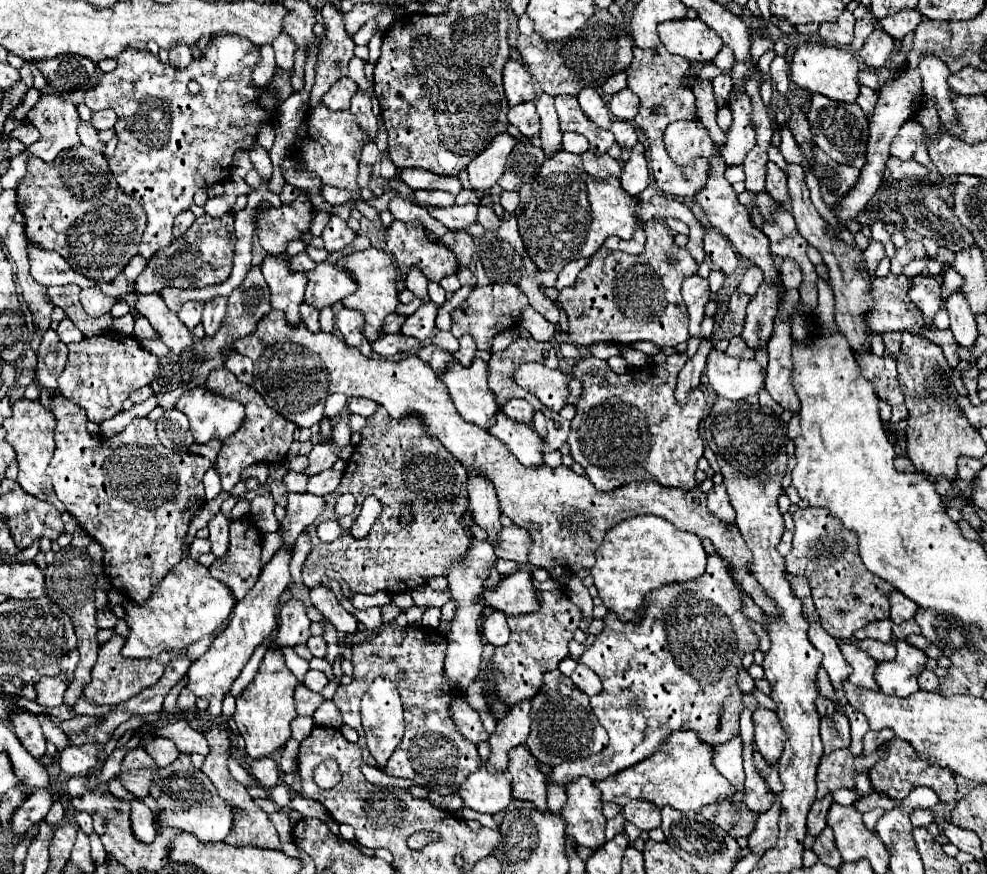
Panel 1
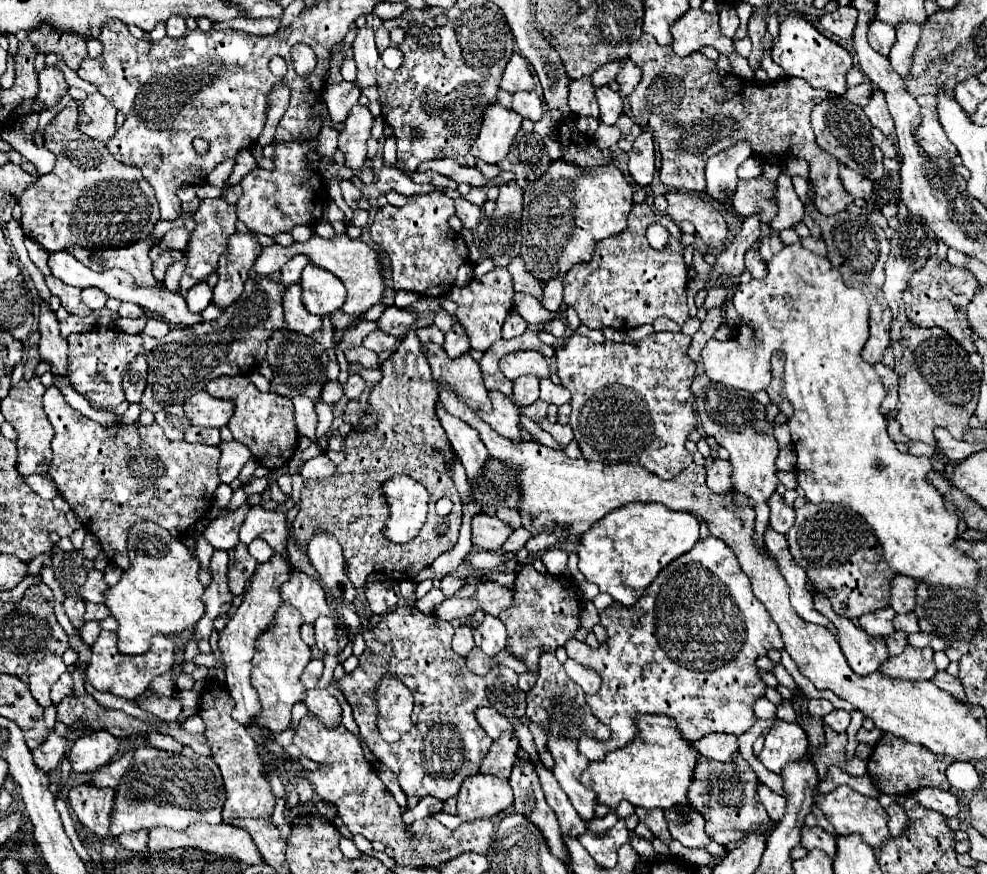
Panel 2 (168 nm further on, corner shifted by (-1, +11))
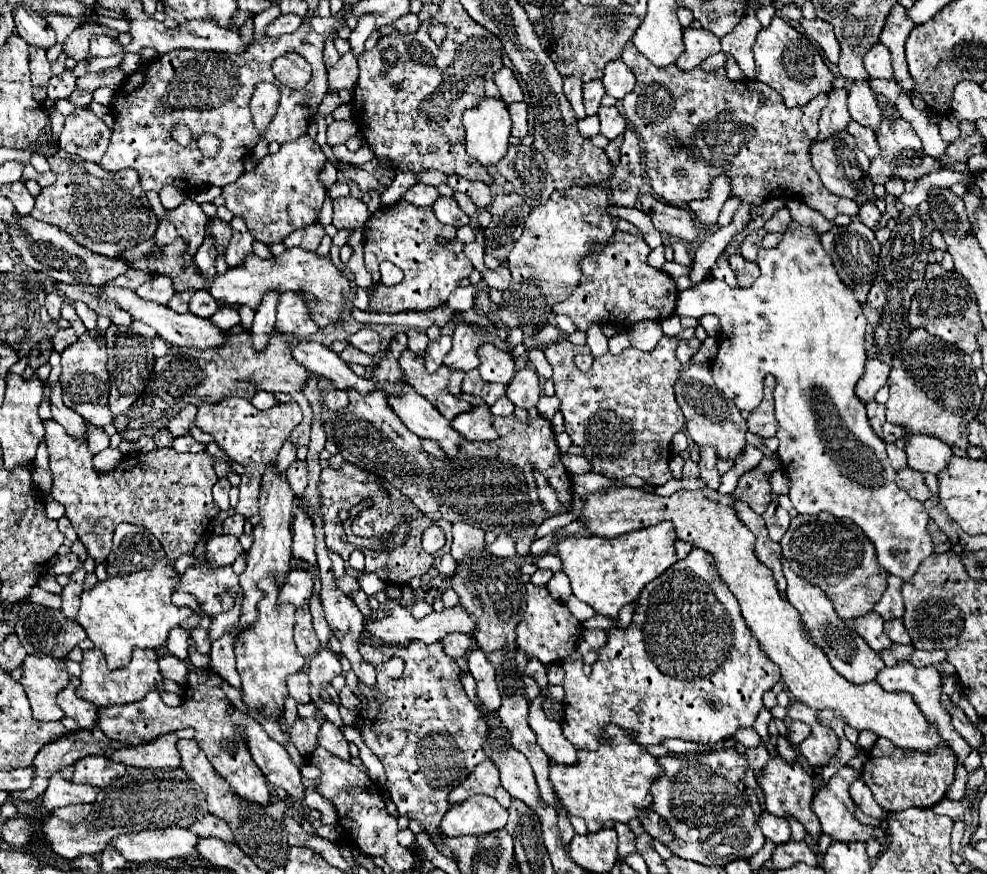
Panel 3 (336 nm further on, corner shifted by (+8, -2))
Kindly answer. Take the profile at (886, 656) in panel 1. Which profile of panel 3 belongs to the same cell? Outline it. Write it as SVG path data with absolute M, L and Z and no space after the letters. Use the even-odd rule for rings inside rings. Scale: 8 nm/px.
M892 645L890 649L880 651L880 657L886 663L886 667L892 667L892 665L896 665L900 661L908 661L912 653L914 653L912 645Z

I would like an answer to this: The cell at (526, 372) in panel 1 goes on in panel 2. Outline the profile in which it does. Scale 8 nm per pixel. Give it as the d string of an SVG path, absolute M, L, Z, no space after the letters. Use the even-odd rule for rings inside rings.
M513 352L513 354L507 354L507 356L503 356L499 366L501 366L501 372L509 380L515 380L523 374L533 374L539 380L551 376L549 362L539 352Z

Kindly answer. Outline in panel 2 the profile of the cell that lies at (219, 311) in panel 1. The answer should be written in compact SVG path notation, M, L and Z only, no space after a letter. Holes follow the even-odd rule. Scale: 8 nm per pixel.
M237 232L229 238L229 246L219 258L219 266L217 266L219 282L215 284L215 290L213 290L215 306L223 310L239 298L243 284L247 280L249 268L253 266L259 254L261 254L261 244L257 244L255 236Z

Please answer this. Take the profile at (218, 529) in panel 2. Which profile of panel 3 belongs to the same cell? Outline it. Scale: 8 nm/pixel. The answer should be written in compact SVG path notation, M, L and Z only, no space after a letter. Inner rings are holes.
M230 515L226 521L224 521L224 533L228 535L234 535L234 537L240 537L244 533L244 523L246 523L246 517L244 515Z

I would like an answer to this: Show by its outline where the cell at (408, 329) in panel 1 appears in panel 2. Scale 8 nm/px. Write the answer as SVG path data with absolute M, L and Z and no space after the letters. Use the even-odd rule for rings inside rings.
M389 306L383 316L379 318L379 328L387 334L395 334L397 338L403 338L407 334L407 330L415 324L417 320L417 312L415 310L407 310L407 308L397 308L397 306Z

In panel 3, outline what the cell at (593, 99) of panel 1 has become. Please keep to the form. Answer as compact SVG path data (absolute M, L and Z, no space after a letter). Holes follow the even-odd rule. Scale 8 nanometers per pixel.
M600 107L600 133L608 139L616 139L620 133L626 131L626 119L618 111L618 107Z

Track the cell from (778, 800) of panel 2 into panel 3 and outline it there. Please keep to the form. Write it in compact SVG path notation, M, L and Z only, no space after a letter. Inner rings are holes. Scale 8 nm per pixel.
M764 811L762 817L760 817L760 829L762 829L764 837L772 839L772 841L778 843L778 845L780 845L780 843L786 843L786 841L790 839L790 835L792 835L788 821L782 819L782 817L770 815L768 811Z

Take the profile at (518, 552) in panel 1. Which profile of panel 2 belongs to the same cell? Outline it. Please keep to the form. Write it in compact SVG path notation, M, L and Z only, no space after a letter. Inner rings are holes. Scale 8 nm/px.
M473 516L473 546L481 546L483 550L499 550L511 534L513 528L495 516Z

